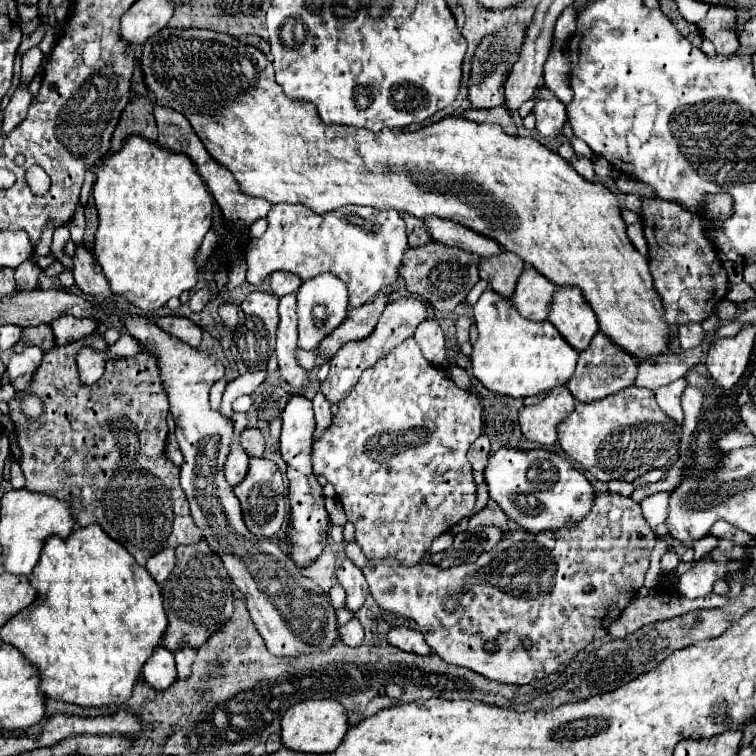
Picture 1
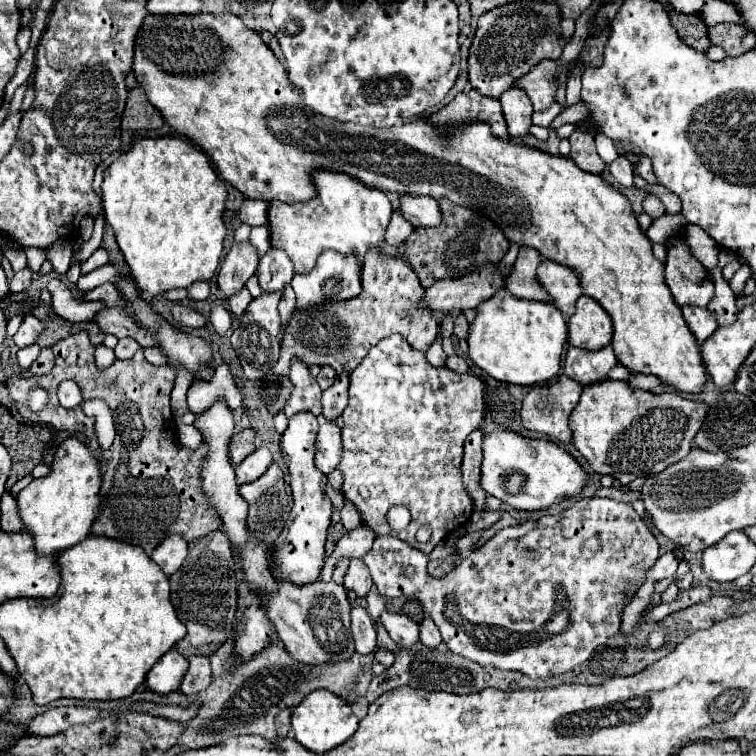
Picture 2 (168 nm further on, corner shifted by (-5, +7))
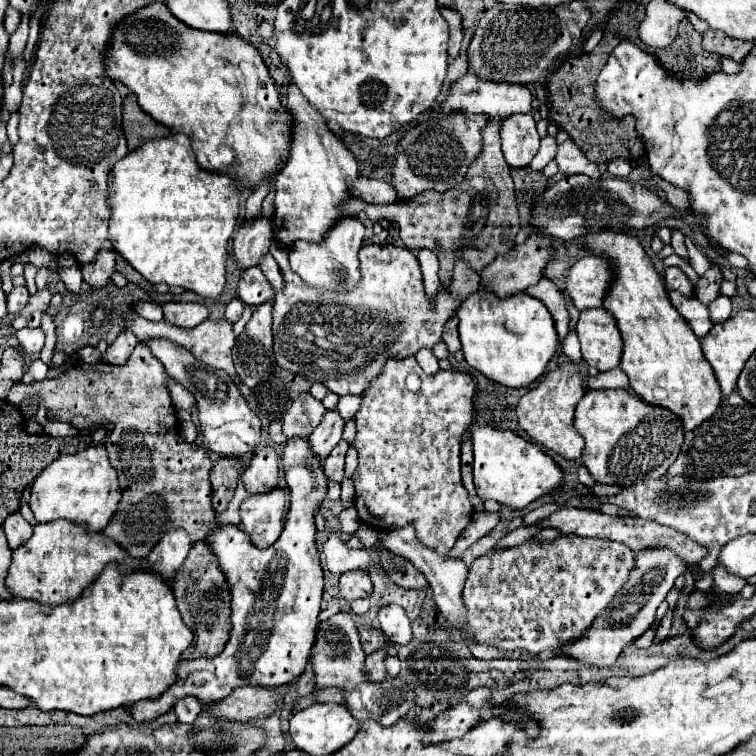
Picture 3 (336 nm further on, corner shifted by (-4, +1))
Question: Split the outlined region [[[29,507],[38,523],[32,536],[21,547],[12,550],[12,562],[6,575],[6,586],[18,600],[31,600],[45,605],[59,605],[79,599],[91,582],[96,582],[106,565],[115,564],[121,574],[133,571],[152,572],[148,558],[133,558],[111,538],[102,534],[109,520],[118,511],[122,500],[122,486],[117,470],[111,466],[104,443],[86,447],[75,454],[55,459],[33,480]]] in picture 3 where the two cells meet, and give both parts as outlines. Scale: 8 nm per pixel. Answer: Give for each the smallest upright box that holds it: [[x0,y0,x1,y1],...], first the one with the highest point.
[[29,443,122,532],[6,518,152,605]]

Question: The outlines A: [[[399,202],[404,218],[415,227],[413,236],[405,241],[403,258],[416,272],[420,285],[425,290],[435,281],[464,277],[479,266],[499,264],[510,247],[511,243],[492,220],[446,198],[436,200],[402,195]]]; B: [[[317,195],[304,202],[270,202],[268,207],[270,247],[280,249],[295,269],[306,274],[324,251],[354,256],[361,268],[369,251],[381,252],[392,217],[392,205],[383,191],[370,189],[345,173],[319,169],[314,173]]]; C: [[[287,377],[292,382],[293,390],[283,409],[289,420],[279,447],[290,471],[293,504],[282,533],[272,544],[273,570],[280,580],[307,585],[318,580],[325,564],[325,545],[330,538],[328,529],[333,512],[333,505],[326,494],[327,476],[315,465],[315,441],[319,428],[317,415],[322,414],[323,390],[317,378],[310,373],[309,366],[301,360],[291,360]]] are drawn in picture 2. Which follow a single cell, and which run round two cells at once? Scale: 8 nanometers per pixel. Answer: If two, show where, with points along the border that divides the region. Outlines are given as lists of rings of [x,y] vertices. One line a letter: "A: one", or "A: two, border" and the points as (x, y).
A: two, border (438, 200), (437, 204), (441, 212), (442, 222), (436, 227), (423, 226), (415, 229)
B: one
C: two, border (316, 416), (312, 412), (301, 411), (288, 417)

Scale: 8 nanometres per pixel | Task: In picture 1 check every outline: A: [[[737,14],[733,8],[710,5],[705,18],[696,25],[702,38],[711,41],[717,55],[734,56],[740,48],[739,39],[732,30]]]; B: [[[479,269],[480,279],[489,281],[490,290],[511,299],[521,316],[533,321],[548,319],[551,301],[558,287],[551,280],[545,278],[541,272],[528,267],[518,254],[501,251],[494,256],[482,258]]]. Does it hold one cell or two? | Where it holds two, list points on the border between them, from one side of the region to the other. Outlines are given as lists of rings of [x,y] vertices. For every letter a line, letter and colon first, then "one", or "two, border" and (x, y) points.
A: one
B: two, border (527, 266), (517, 279), (511, 298)

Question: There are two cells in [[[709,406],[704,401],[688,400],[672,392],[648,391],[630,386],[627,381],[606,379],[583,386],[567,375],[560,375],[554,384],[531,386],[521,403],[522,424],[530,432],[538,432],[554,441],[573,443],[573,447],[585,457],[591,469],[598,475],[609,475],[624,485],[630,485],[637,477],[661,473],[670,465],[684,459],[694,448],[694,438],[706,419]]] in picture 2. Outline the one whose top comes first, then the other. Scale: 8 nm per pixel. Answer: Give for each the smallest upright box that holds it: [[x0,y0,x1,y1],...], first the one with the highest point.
[[519,375,583,443],[568,379,709,485]]

